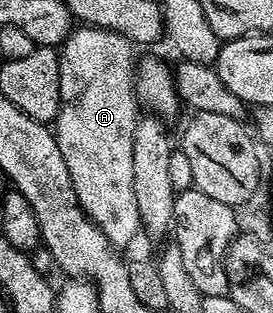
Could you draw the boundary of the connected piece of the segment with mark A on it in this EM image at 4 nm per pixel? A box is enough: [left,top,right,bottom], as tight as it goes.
[53,27,142,247]

